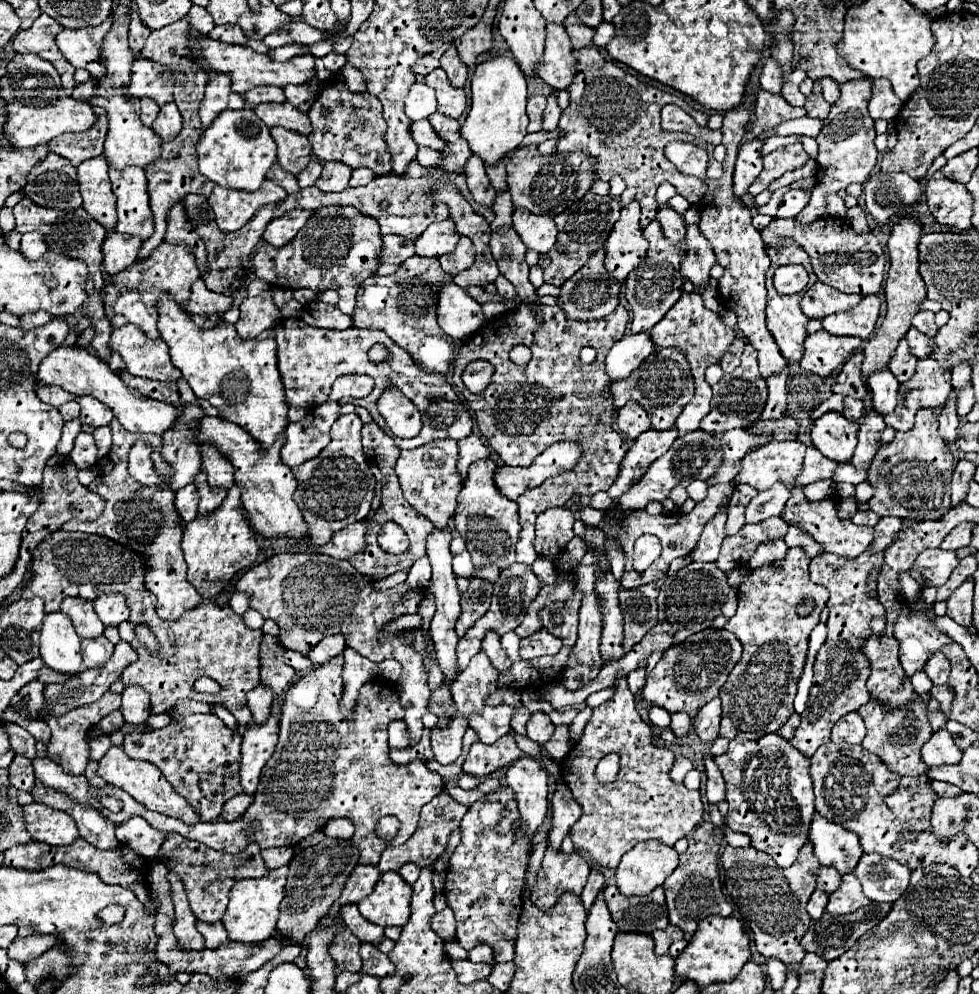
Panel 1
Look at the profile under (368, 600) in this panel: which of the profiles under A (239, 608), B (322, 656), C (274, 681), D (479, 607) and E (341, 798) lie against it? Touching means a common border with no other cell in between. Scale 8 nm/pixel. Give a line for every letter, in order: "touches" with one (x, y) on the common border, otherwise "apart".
A: touches (244, 594)
B: touches (327, 635)
C: touches (281, 643)
D: apart
E: touches (399, 701)

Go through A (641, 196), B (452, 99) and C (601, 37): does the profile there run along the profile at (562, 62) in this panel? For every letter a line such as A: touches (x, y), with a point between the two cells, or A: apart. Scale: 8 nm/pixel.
A: touches (576, 69)
B: apart
C: apart

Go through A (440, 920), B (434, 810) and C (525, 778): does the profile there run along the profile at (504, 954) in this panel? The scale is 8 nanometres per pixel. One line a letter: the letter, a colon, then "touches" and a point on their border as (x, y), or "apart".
A: touches (455, 920)
B: touches (462, 816)
C: touches (517, 815)

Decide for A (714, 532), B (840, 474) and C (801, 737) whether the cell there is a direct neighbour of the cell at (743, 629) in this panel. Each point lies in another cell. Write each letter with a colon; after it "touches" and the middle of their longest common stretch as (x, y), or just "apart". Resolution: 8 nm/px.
A: apart
B: apart
C: touches (818, 583)

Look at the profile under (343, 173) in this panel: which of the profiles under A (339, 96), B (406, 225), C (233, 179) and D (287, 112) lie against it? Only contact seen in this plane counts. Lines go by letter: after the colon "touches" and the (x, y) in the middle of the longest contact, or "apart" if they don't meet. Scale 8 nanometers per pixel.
A: touches (340, 161)
B: touches (329, 191)
C: apart
D: apart

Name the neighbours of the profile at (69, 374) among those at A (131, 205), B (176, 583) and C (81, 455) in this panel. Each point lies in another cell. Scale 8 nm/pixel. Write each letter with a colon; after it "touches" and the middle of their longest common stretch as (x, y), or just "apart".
A: apart
B: touches (136, 432)
C: apart

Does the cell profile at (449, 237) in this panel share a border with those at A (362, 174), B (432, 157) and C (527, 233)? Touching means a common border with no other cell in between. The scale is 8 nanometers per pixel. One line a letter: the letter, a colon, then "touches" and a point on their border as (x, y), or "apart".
A: apart
B: apart
C: apart

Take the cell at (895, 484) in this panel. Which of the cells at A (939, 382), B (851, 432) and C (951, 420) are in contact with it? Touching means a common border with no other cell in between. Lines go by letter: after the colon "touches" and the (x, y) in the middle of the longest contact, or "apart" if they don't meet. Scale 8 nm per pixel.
A: touches (913, 419)
B: apart
C: touches (938, 430)

